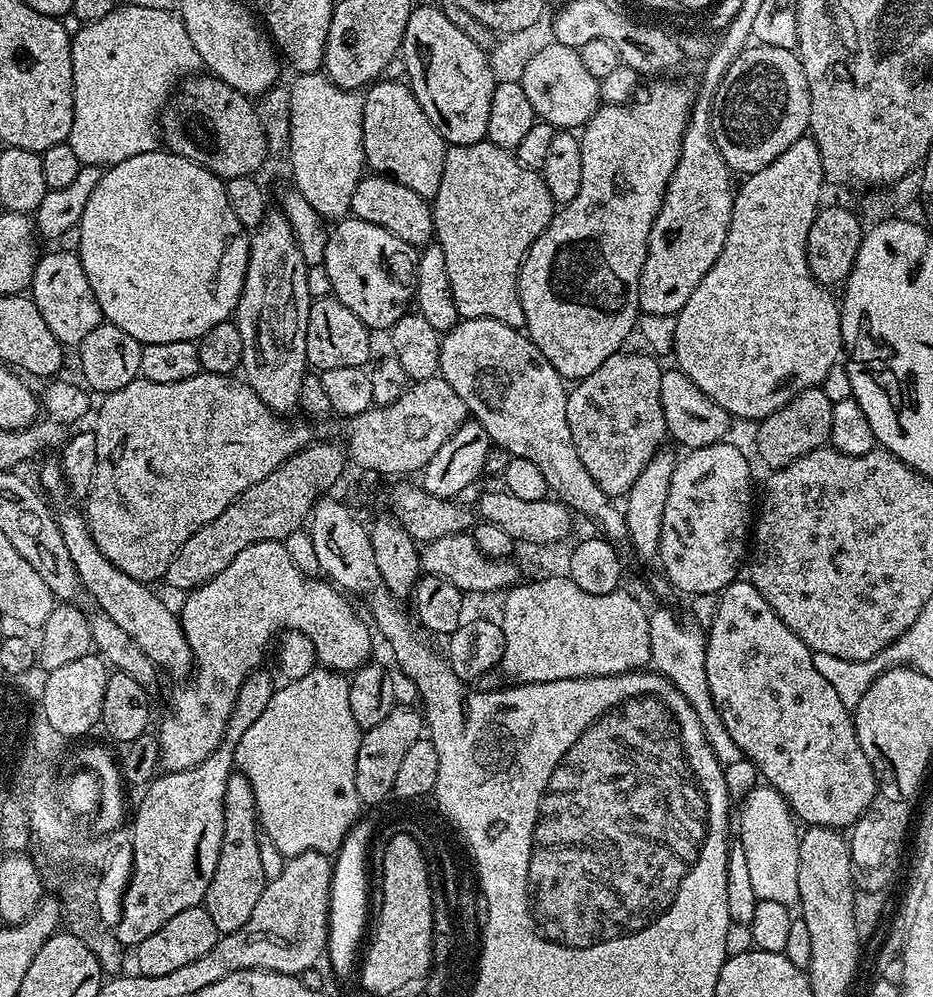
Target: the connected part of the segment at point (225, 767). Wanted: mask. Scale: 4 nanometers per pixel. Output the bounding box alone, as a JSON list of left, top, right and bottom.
[114,746,234,946]

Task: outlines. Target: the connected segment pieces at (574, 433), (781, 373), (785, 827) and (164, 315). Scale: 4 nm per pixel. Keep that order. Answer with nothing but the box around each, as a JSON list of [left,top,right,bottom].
[[566,350,668,498],[672,135,844,422],[738,786,798,898],[78,150,250,346]]

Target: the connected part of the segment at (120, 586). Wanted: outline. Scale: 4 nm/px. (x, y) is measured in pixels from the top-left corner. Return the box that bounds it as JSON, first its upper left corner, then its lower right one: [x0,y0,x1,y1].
[58,511,193,677]

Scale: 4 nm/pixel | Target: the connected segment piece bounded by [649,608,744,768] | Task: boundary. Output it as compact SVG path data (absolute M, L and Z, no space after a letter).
M660 608L649 613L650 628L650 652L653 669L666 677L675 688L687 698L691 708L698 714L698 720L702 722L703 733L706 734L707 744L714 750L720 764L726 768L743 761L744 755L738 749L738 744L731 738L722 722L721 715L714 706L713 695L710 694L710 684L706 675L705 646L707 633L697 624L684 626L677 616L666 608Z

